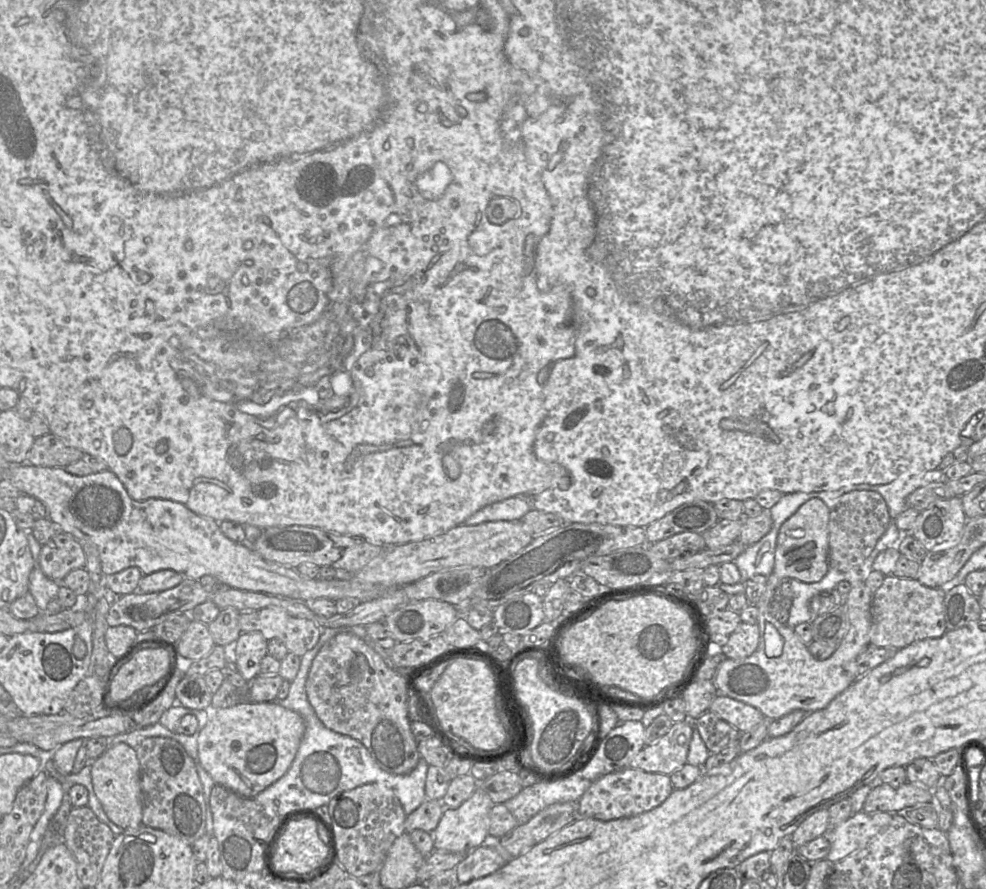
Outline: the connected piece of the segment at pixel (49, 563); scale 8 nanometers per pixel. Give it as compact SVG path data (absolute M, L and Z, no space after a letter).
M60 532L41 546L37 567L44 575L61 582L72 570L84 568L85 554L77 539Z

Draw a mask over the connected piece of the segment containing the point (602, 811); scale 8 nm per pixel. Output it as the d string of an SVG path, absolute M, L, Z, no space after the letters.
M633 767L622 768L592 781L577 801L577 817L612 820L636 816L662 804L673 790L669 775Z

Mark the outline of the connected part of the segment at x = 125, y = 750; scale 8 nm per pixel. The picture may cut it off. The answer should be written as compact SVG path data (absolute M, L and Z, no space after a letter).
M126 743L107 748L101 756L91 762L91 780L94 793L111 822L124 830L142 825L140 765L134 748Z

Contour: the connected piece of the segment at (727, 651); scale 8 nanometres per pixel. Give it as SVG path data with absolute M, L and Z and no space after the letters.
M741 622L729 635L728 641L722 646L724 658L743 659L755 652L759 645L759 627L757 624Z

